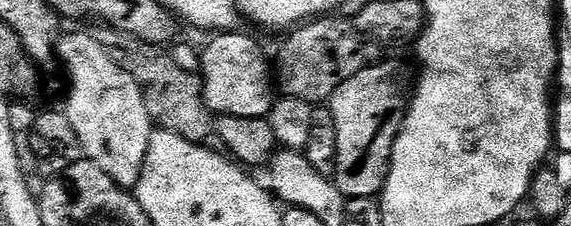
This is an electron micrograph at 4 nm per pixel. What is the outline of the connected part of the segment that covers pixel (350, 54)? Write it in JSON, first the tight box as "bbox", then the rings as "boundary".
{"bbox":[276,16,375,104],"boundary":[[[319,16],[291,29],[285,35],[286,43],[278,54],[278,72],[276,68],[276,86],[279,91],[282,89],[281,93],[285,97],[299,98],[311,104],[325,103],[334,95],[336,88],[344,84],[344,80],[356,76],[356,72],[360,72],[375,61],[375,47],[357,30],[353,21],[346,19],[345,22],[342,18],[334,17],[338,16]]]}

